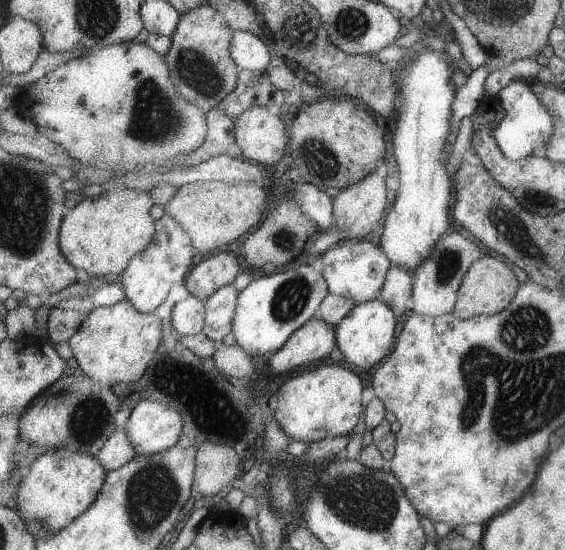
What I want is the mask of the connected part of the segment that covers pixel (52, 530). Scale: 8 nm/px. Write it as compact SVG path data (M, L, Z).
M70 448L52 449L32 463L32 472L19 481L18 513L32 534L56 534L73 523L96 502L101 495L108 470L98 460L86 452L72 452Z

